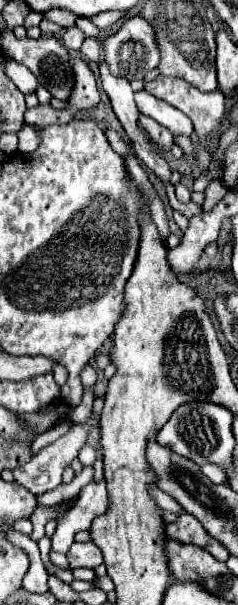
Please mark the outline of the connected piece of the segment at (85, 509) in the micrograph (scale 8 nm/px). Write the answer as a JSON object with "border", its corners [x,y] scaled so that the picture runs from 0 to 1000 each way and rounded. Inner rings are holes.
{"border":[[[378,797],[353,803],[311,830],[311,836],[286,840],[269,853],[244,856],[244,869],[218,893],[218,912],[286,912],[286,906],[311,896],[311,886],[336,876],[378,876],[387,860],[445,843],[445,800],[429,797]]]}

